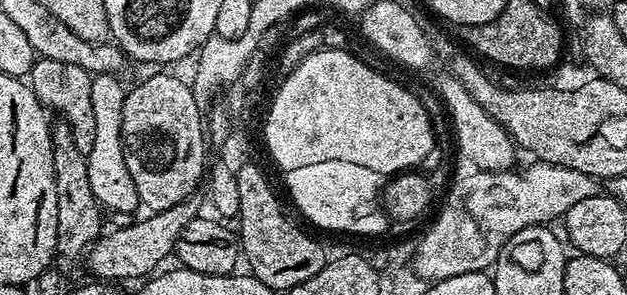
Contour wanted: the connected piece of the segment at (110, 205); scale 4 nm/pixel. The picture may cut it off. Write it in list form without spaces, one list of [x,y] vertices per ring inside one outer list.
[[[95,73],[92,76],[92,112],[96,118],[96,136],[92,151],[86,153],[88,183],[92,187],[92,195],[96,195],[103,210],[134,215],[140,209],[140,202],[136,183],[132,183],[132,174],[128,172],[128,163],[124,163],[122,116],[128,89],[122,86],[120,78],[112,73]]]

